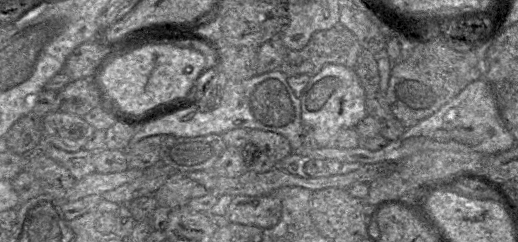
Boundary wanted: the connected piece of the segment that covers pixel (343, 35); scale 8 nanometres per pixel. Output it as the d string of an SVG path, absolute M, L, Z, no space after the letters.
M338 23L331 29L314 33L303 49L289 50L280 70L287 76L299 74L315 76L326 64L341 64L355 69L361 51L362 46L356 36L348 28Z

